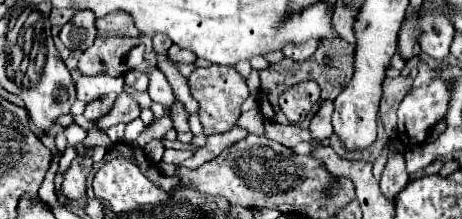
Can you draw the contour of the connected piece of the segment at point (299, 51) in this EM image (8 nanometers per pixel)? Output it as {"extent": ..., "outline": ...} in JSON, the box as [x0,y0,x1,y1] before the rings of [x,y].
{"extent":[282,40,318,60],"outline":[[[306,40],[304,44],[294,44],[294,46],[286,44],[282,48],[282,54],[288,56],[288,58],[292,58],[292,60],[304,60],[304,58],[312,56],[312,52],[316,50],[316,46],[318,46],[316,40]]]}

